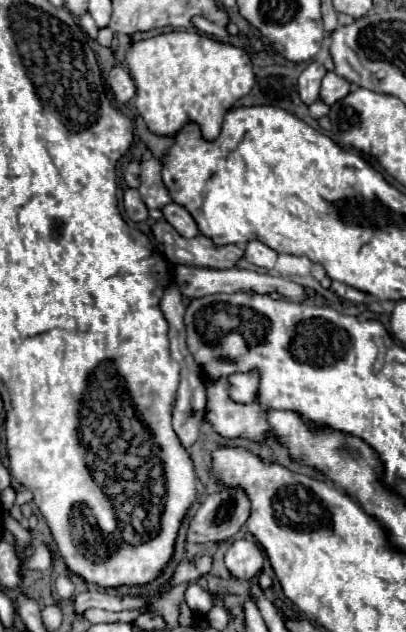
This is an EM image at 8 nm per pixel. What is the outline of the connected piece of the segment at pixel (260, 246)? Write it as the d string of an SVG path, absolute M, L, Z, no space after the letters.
M251 240L251 242L247 242L247 248L245 248L245 260L255 266L271 270L277 262L277 252L259 240Z

